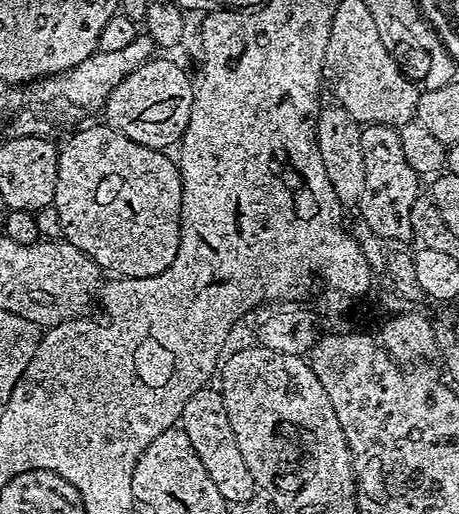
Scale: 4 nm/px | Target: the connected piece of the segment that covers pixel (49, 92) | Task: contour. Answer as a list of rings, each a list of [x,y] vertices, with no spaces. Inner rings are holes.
[[[140,34],[124,50],[108,50],[94,52],[84,62],[72,66],[69,72],[58,72],[54,76],[44,76],[41,80],[33,81],[28,91],[42,104],[54,104],[59,100],[62,104],[71,104],[74,108],[105,109],[108,94],[132,74],[132,70],[140,70],[147,62],[155,59],[156,45],[152,37]]]

